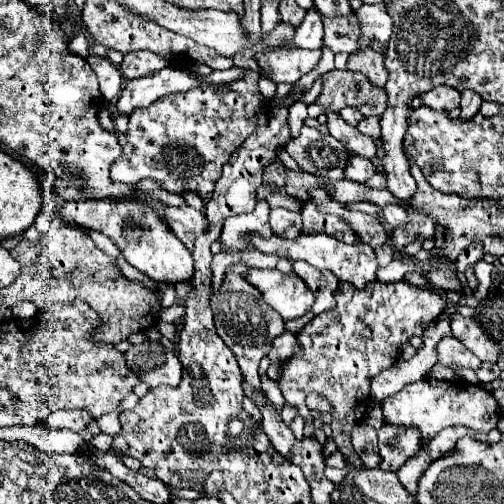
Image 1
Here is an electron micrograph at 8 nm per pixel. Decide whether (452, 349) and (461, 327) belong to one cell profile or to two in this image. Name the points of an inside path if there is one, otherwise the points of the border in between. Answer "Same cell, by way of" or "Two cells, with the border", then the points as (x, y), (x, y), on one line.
Two cells, with the border (451, 335), (461, 340), (464, 346), (475, 352), (478, 358), (481, 358), (483, 361)

